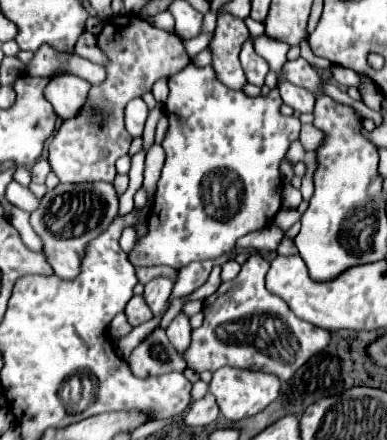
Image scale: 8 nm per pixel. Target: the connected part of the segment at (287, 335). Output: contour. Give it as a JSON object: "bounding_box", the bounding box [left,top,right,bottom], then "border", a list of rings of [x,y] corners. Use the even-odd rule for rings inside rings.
{"bounding_box":[185,255,331,381],"border":[[[251,255],[235,279],[221,283],[221,287],[203,301],[205,321],[199,329],[193,329],[191,345],[185,351],[187,367],[197,373],[215,373],[219,367],[267,371],[287,381],[311,355],[317,355],[331,343],[329,331],[299,319],[283,299],[267,291],[267,271],[269,261],[261,255]]]}

